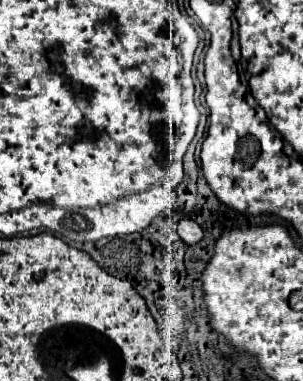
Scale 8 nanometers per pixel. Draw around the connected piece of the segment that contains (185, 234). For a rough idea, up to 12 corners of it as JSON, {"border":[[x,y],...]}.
{"border":[[194,220],[178,222],[178,236],[186,246],[198,244],[204,234]]}

